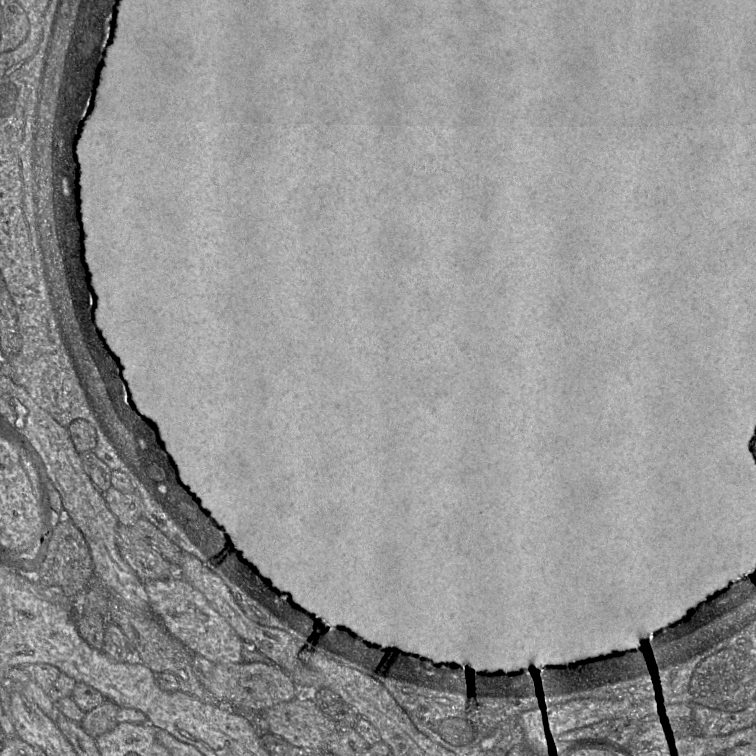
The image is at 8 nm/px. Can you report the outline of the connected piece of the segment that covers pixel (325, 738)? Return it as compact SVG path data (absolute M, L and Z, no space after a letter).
M294 699L277 704L259 714L267 732L282 738L292 747L315 752L326 751L328 743L340 729L335 720L327 717L311 700Z

